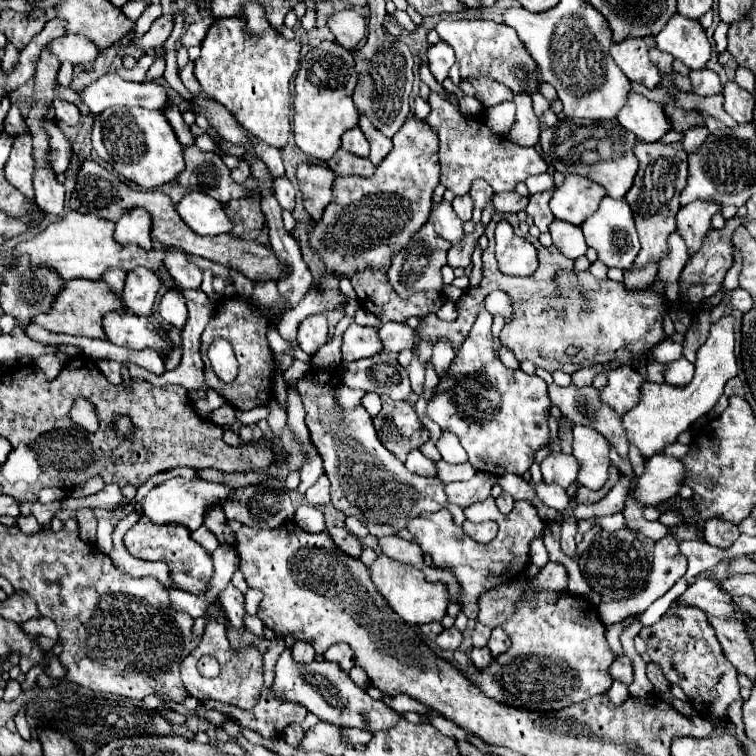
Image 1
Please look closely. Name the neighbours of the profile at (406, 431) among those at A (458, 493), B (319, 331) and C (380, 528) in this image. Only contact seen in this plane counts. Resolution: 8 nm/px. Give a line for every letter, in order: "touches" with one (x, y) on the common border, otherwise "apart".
A: apart
B: apart
C: touches (382, 443)

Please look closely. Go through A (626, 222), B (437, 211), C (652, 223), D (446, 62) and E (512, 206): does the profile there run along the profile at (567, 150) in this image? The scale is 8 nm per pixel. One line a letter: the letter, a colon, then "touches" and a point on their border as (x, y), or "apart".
A: touches (613, 197)
B: apart
C: touches (637, 169)
D: apart
E: apart

